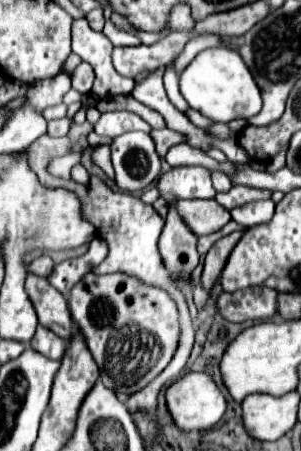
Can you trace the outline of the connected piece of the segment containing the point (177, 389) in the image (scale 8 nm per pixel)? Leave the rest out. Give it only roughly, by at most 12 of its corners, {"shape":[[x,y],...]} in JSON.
{"shape":[[187,372],[165,390],[183,432],[213,428],[227,410],[205,372]]}

